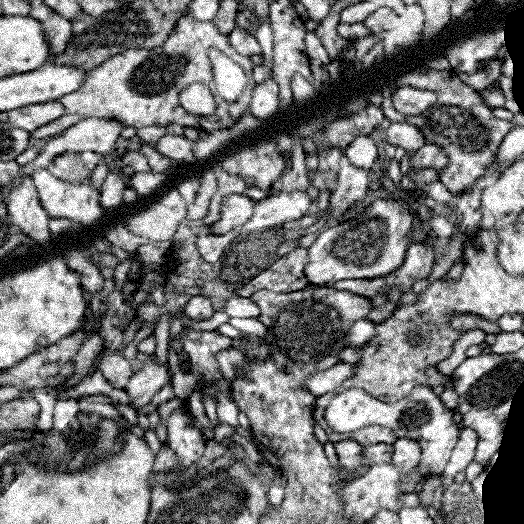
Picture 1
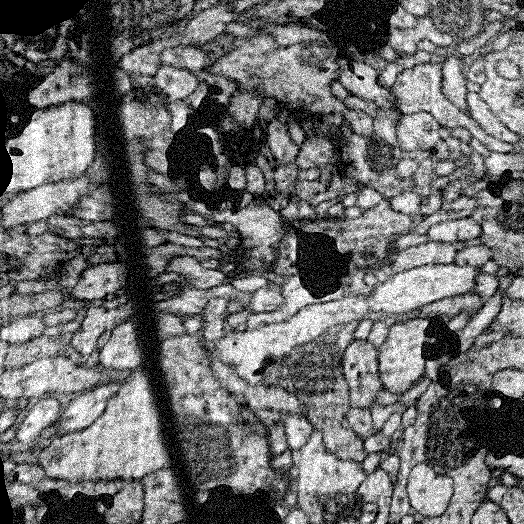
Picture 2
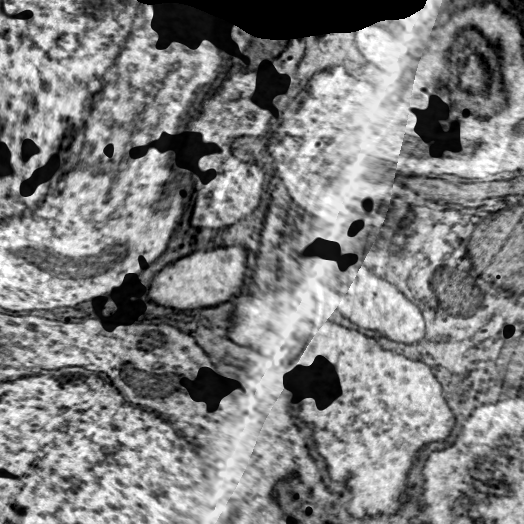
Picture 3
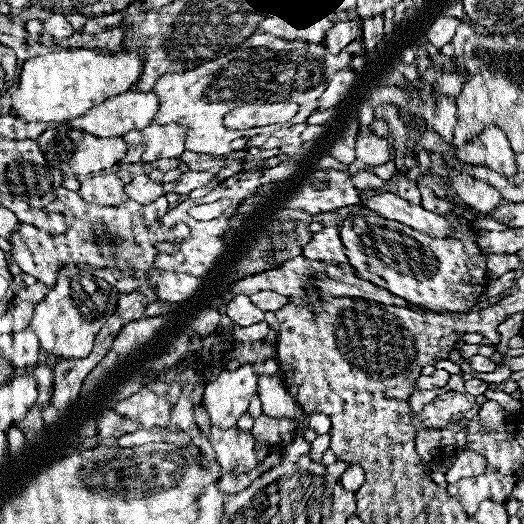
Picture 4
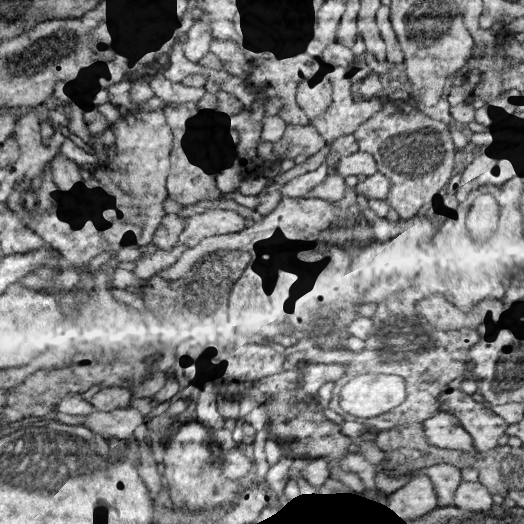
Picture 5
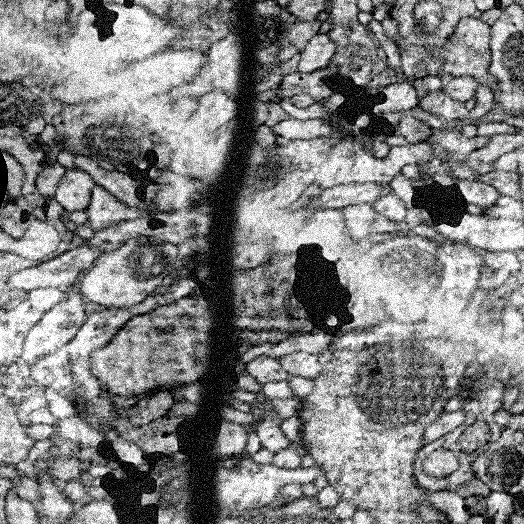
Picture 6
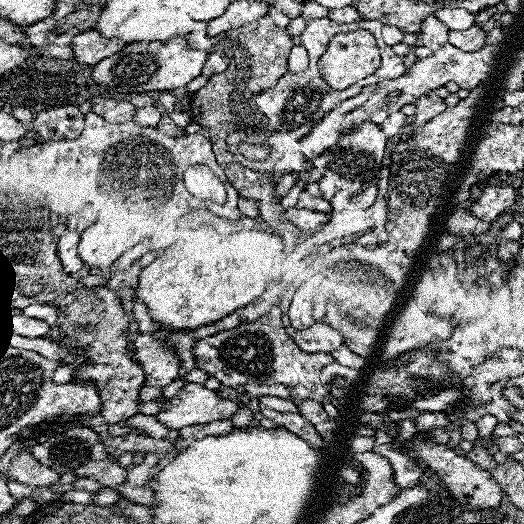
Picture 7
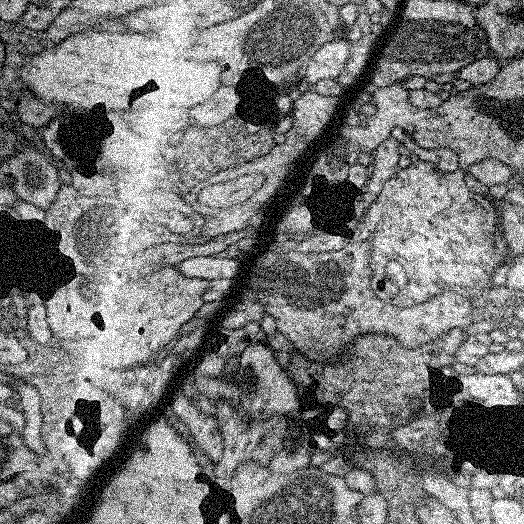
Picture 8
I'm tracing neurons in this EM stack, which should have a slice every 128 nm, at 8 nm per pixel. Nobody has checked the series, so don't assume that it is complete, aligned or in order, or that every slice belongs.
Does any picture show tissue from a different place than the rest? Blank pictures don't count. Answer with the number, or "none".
3

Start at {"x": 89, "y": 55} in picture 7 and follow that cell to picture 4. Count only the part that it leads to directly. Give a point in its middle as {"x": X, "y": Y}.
{"x": 8, "y": 127}

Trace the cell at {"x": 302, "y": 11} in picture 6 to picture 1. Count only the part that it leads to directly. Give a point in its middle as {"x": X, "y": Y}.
{"x": 242, "y": 43}

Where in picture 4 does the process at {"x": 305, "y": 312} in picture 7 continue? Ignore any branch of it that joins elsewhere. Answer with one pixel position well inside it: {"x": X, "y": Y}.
{"x": 240, "y": 309}

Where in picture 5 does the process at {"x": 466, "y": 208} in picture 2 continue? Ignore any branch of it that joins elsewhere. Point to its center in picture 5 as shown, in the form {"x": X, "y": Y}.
{"x": 345, "y": 145}

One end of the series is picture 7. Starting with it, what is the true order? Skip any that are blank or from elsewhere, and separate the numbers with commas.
7, 8, 4, 6, 1, 5, 2

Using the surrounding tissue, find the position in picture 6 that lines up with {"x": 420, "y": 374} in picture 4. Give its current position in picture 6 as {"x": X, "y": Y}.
{"x": 445, "y": 410}

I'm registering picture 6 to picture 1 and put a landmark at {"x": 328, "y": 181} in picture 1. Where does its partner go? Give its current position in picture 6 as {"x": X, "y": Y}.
{"x": 358, "y": 220}

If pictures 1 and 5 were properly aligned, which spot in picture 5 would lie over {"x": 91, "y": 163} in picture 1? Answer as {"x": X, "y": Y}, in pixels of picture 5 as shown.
{"x": 34, "y": 135}

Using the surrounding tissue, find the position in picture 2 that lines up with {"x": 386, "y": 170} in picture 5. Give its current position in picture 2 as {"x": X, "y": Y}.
{"x": 503, "y": 233}

